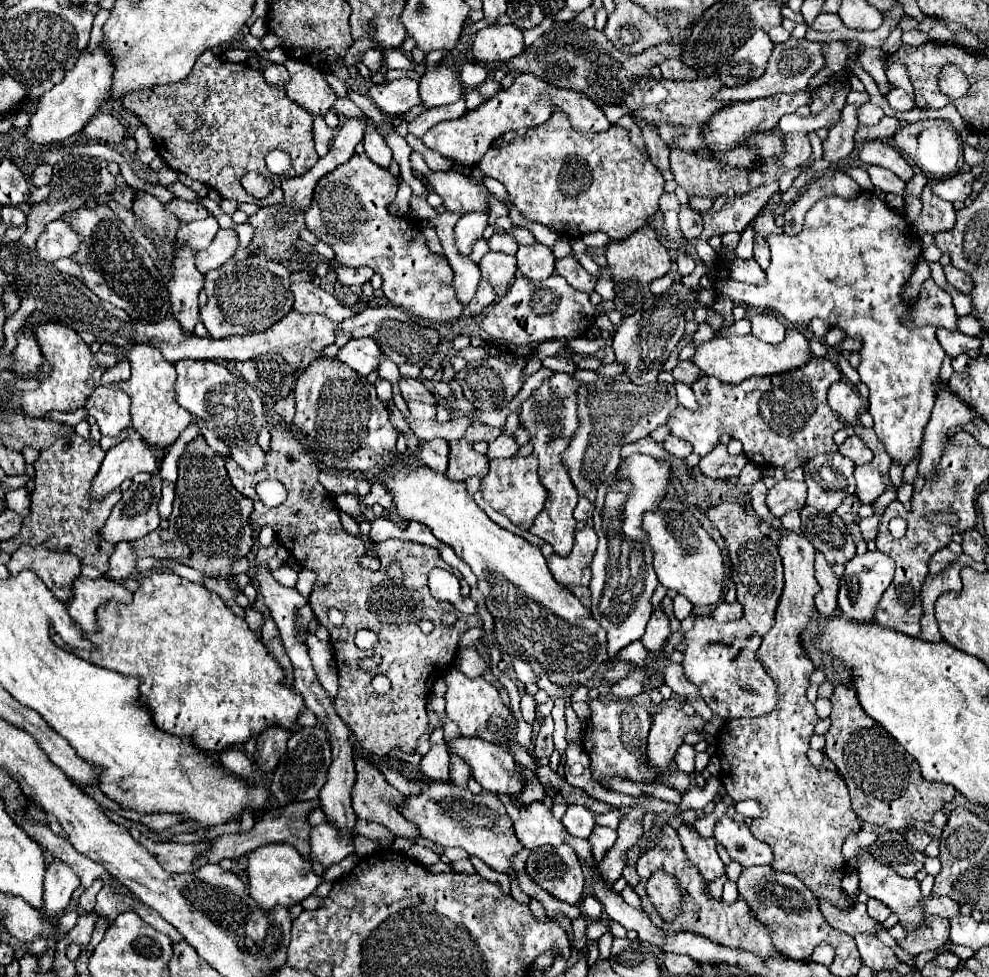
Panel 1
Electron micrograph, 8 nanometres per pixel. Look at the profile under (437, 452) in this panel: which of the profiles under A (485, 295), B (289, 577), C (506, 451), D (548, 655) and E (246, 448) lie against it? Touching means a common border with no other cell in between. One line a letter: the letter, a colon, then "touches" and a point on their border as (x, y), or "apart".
A: apart
B: apart
C: apart
D: touches (431, 467)
E: apart

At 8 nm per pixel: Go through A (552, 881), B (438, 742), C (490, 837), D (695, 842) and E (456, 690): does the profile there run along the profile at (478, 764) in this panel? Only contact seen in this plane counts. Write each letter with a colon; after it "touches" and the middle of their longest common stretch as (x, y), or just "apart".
A: apart
B: touches (447, 747)
C: touches (489, 791)
D: apart
E: touches (484, 739)

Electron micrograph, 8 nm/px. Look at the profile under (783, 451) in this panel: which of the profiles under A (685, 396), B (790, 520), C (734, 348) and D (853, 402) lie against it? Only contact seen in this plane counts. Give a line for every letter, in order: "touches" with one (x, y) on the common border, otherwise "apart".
A: touches (696, 401)
B: apart
C: touches (756, 375)
D: touches (827, 399)

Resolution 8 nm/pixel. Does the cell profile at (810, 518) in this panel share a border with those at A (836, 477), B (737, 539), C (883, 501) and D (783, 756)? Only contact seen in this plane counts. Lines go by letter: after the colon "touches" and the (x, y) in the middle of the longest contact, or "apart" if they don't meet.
A: touches (820, 509)
B: apart
C: apart
D: touches (809, 541)

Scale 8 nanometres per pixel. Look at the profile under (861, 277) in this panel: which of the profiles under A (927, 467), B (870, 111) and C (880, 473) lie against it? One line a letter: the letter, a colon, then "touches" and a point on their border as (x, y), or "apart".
A: touches (928, 422)
B: apart
C: touches (882, 444)

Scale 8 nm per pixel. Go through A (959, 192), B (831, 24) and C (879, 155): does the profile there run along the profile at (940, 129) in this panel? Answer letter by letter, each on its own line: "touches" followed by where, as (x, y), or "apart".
A: touches (946, 178)
B: apart
C: touches (896, 146)

